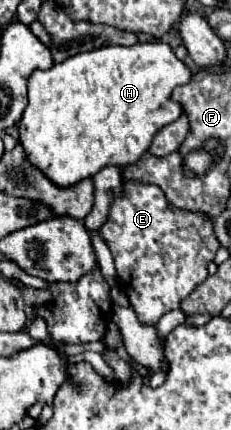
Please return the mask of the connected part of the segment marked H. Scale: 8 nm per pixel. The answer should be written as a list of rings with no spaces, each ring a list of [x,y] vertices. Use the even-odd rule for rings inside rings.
[[[137,42],[133,46],[103,46],[91,52],[81,52],[75,54],[67,60],[63,60],[61,64],[55,64],[49,70],[35,70],[31,74],[29,80],[29,106],[25,108],[25,114],[19,122],[19,142],[25,146],[25,154],[29,154],[29,162],[33,162],[47,178],[53,178],[53,182],[57,182],[57,186],[73,186],[77,184],[81,178],[91,178],[93,174],[97,174],[97,170],[105,168],[105,166],[127,166],[127,164],[135,164],[143,152],[147,152],[147,148],[151,146],[153,136],[167,124],[175,122],[181,114],[183,108],[179,102],[171,100],[171,92],[189,82],[191,80],[191,70],[175,56],[173,48],[165,42]]]

